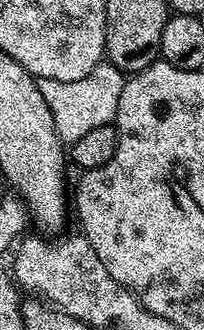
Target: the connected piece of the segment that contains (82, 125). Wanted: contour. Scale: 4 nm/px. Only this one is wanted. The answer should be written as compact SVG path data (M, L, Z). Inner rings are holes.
M101 63L94 67L94 71L90 71L90 75L86 75L86 79L74 79L74 83L58 83L58 79L39 79L42 99L46 99L50 115L54 115L54 127L61 142L77 141L82 139L82 135L94 131L94 127L113 124L125 80L121 69L111 63Z

